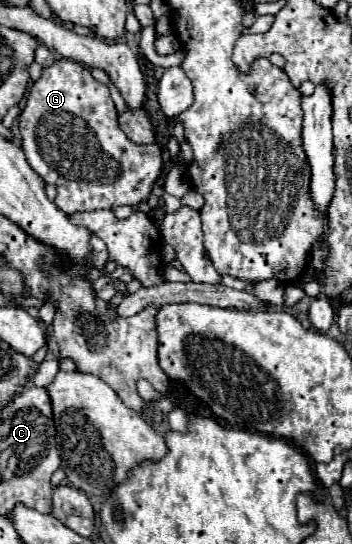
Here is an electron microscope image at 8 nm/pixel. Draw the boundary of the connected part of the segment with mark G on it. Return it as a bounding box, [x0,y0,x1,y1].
[19,58,163,214]

